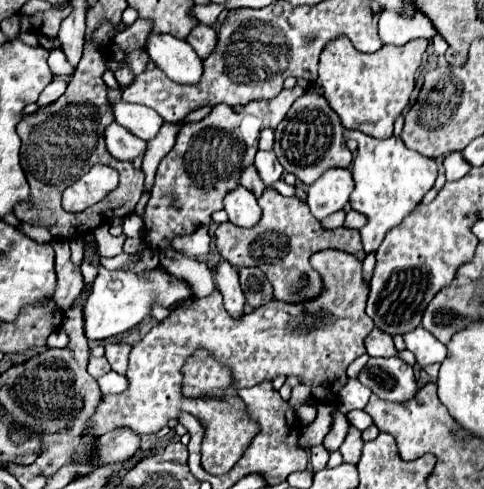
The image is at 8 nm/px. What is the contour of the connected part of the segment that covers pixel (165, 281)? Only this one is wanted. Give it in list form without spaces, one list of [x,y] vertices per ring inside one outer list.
[[[84,242],[84,252],[86,258],[90,262],[94,262],[98,276],[96,282],[92,286],[92,294],[84,306],[84,330],[88,340],[102,340],[102,338],[110,338],[116,334],[122,334],[130,328],[134,328],[136,324],[140,324],[146,316],[150,316],[154,304],[160,304],[168,310],[178,308],[180,304],[184,304],[184,300],[190,300],[192,288],[188,286],[186,280],[172,276],[166,268],[156,266],[152,270],[144,270],[144,272],[132,272],[132,270],[106,270],[100,264],[100,256],[94,250],[92,242]]]

